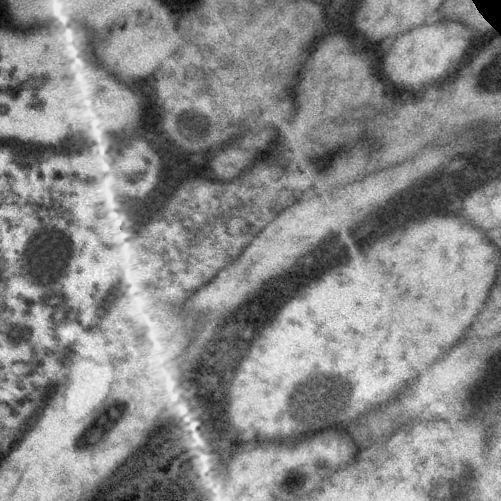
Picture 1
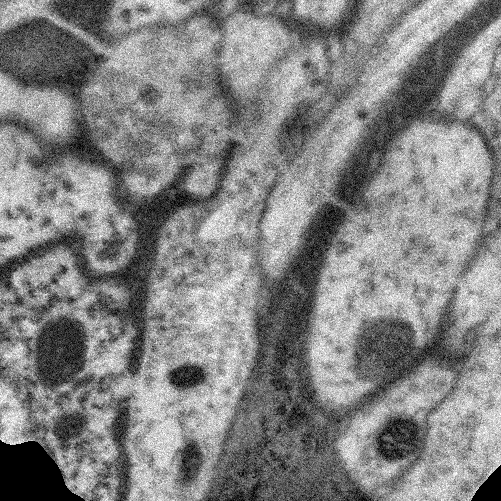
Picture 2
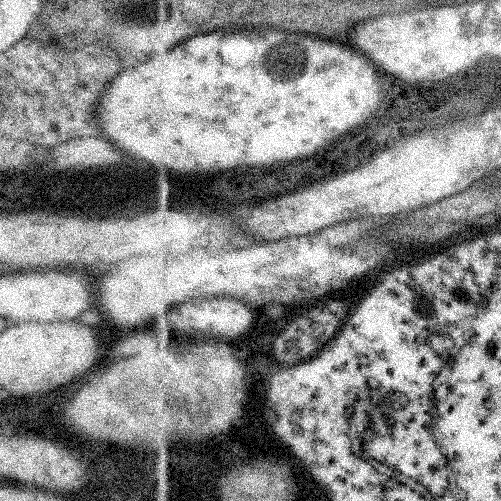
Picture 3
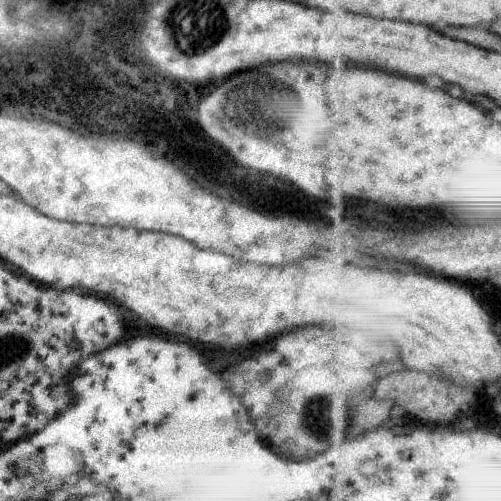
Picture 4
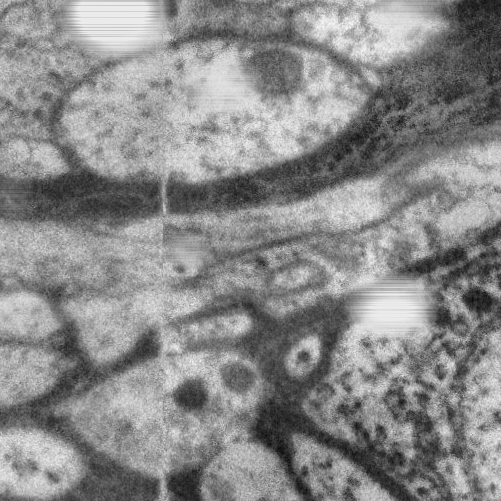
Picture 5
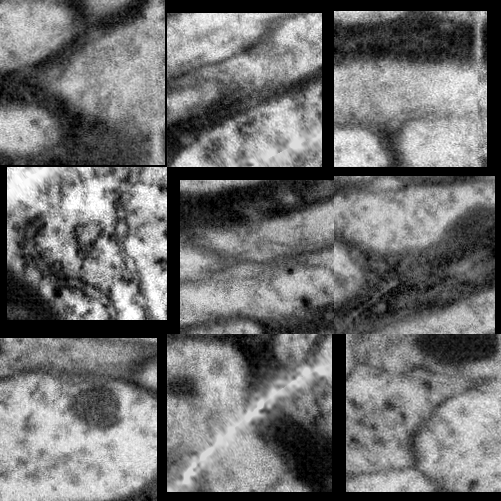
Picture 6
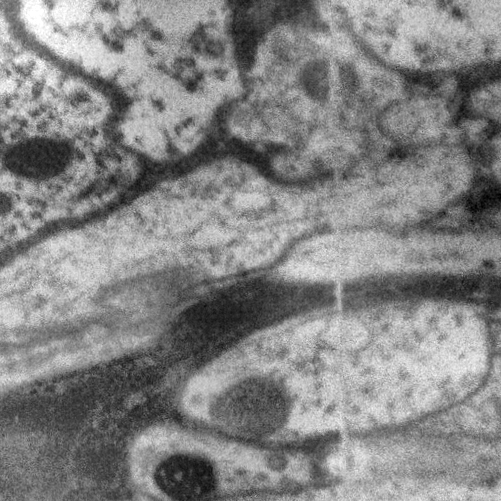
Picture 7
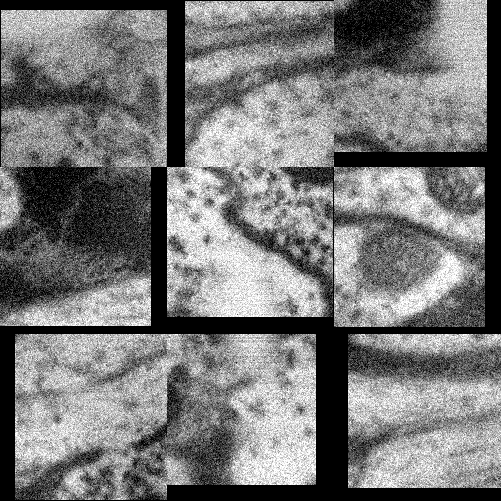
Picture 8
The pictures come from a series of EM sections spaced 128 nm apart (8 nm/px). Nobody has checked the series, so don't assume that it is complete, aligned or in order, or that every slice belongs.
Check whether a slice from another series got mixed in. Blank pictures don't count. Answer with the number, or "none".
none

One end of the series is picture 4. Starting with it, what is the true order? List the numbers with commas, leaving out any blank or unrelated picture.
4, 8, 7, 2, 1, 5, 6, 3

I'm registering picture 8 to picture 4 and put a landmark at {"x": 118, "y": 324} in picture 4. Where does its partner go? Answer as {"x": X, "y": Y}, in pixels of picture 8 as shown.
{"x": 62, "y": 489}

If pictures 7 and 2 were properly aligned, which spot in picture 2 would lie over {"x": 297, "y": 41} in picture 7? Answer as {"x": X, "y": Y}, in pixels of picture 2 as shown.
{"x": 106, "y": 93}

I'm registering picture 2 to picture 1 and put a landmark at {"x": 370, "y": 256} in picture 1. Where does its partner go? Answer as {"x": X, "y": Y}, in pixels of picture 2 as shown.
{"x": 366, "y": 208}

